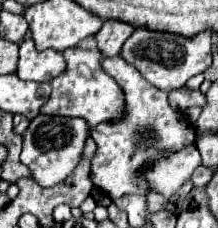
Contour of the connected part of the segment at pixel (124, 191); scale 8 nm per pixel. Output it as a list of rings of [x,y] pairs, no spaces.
[[[105,57],[103,69],[119,83],[125,93],[125,109],[121,119],[105,121],[91,129],[91,137],[97,143],[97,153],[91,163],[91,175],[95,187],[99,187],[111,199],[123,195],[149,195],[151,187],[143,177],[143,169],[195,141],[195,129],[185,121],[185,115],[173,111],[167,93],[161,93],[157,87],[147,83],[141,73],[127,61],[117,57]]]

